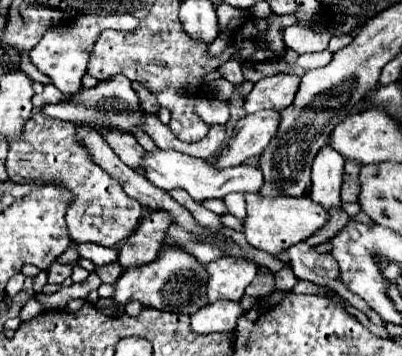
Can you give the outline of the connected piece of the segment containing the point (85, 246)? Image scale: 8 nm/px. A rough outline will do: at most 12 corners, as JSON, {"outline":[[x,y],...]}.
{"outline":[[78,243],[80,255],[96,265],[118,259],[118,249]]}

